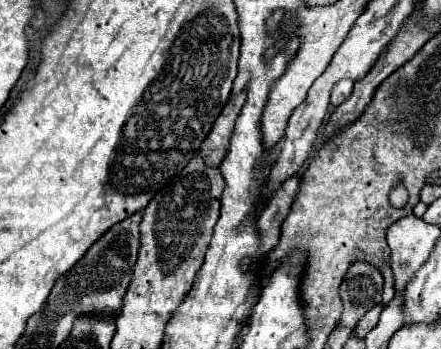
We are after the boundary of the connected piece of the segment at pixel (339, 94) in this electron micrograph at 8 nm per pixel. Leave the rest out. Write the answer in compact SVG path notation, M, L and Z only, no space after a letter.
M340 80L340 82L336 82L334 88L332 88L330 102L332 102L334 106L342 104L346 98L350 98L350 94L352 94L352 86L354 86L352 80Z

